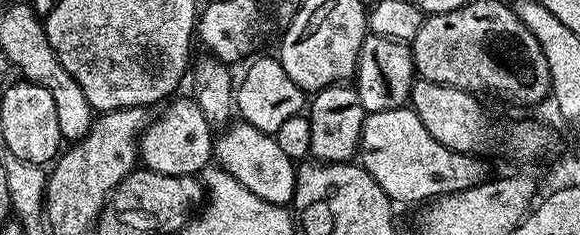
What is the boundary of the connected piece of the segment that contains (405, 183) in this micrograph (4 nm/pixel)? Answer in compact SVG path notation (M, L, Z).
M410 106L369 112L364 117L358 162L367 170L370 178L374 178L374 182L378 182L378 186L382 186L388 199L397 205L420 203L423 205L425 202L435 200L438 196L449 196L452 192L461 192L485 183L484 164L480 160L483 159L472 154L450 150L446 146L442 146L442 142L434 142L434 138L430 138L430 130L426 130L426 126L422 126L422 118L418 118L418 114Z

